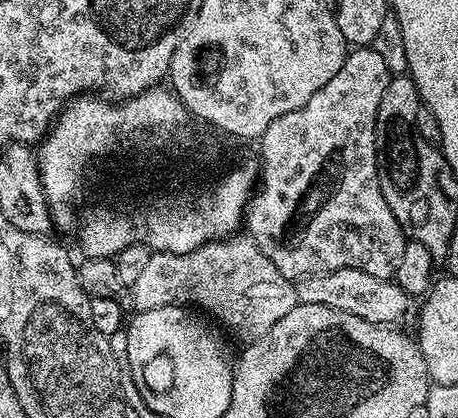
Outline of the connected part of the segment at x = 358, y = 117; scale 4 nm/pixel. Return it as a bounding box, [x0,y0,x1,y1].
[244,46,408,282]

